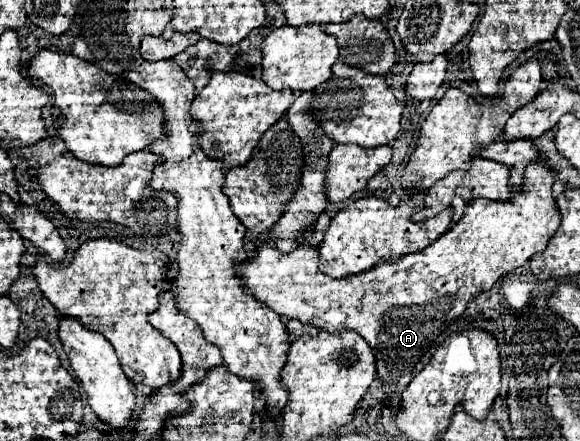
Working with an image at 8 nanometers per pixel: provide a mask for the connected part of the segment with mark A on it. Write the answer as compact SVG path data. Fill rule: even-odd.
M532 163L526 167L524 177L526 179L522 191L514 191L514 197L510 201L476 199L466 205L462 219L456 225L452 225L452 229L444 233L438 241L434 241L430 247L426 247L420 253L404 255L398 261L378 263L366 273L344 279L332 279L320 273L318 251L310 245L304 245L306 241L302 241L302 245L296 247L290 255L280 253L268 241L250 261L236 265L236 273L256 299L266 303L278 315L298 319L304 325L312 325L328 333L352 329L358 335L362 335L376 355L376 377L382 381L392 381L414 371L416 363L424 357L424 353L430 349L436 337L454 319L462 315L462 311L474 295L492 289L492 285L500 277L512 273L514 269L530 261L532 255L544 251L544 247L556 233L560 225L560 213L556 201L552 199L552 185L556 181L556 173L546 165Z

